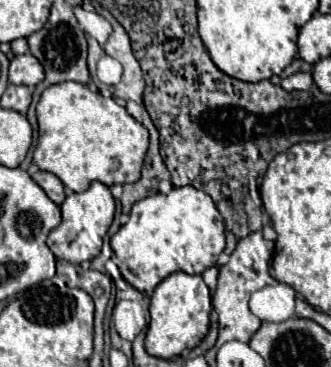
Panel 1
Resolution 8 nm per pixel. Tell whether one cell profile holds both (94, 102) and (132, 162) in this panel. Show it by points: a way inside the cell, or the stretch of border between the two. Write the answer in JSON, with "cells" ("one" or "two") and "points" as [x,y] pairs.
{"cells":"one","points":[[106,116]]}

